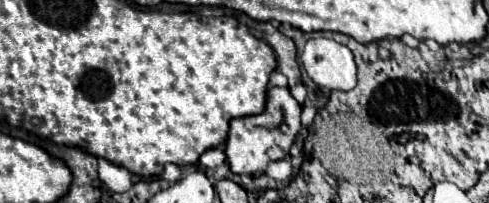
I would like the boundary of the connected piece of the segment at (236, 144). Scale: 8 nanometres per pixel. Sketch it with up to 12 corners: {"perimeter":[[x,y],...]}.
{"perimeter":[[271,87],[261,115],[231,119],[225,155],[257,175],[289,155],[301,105]]}

